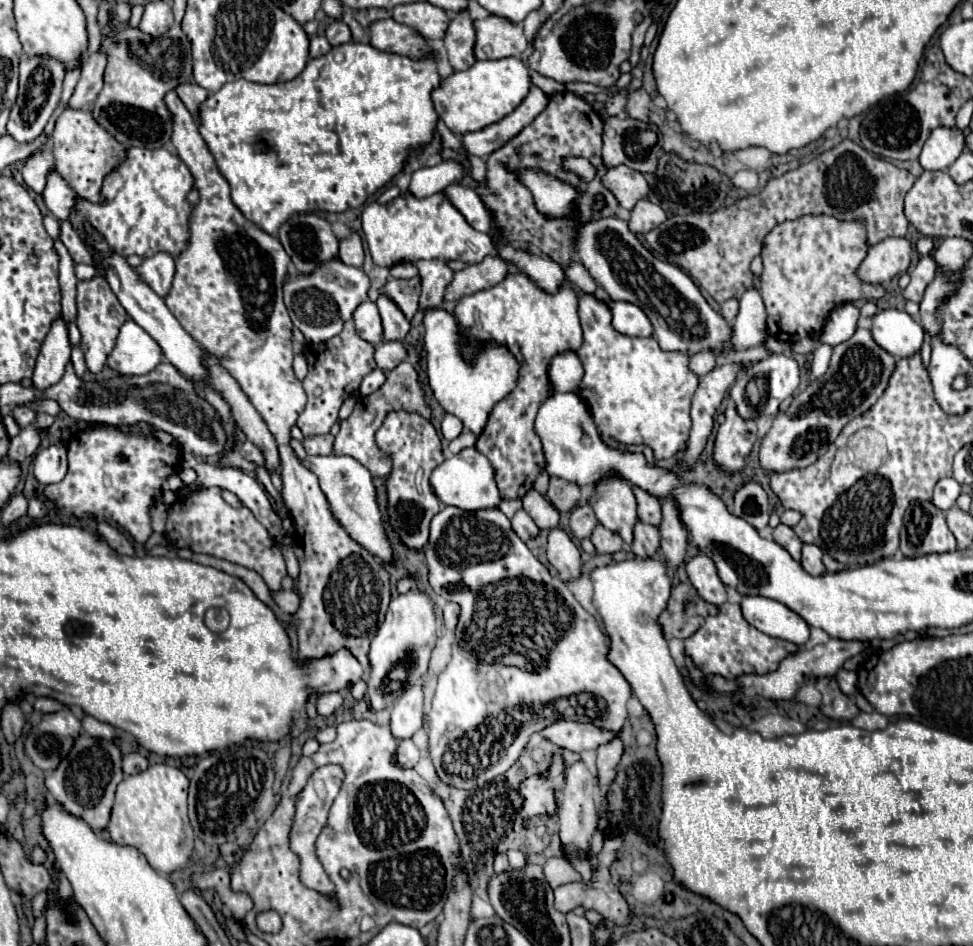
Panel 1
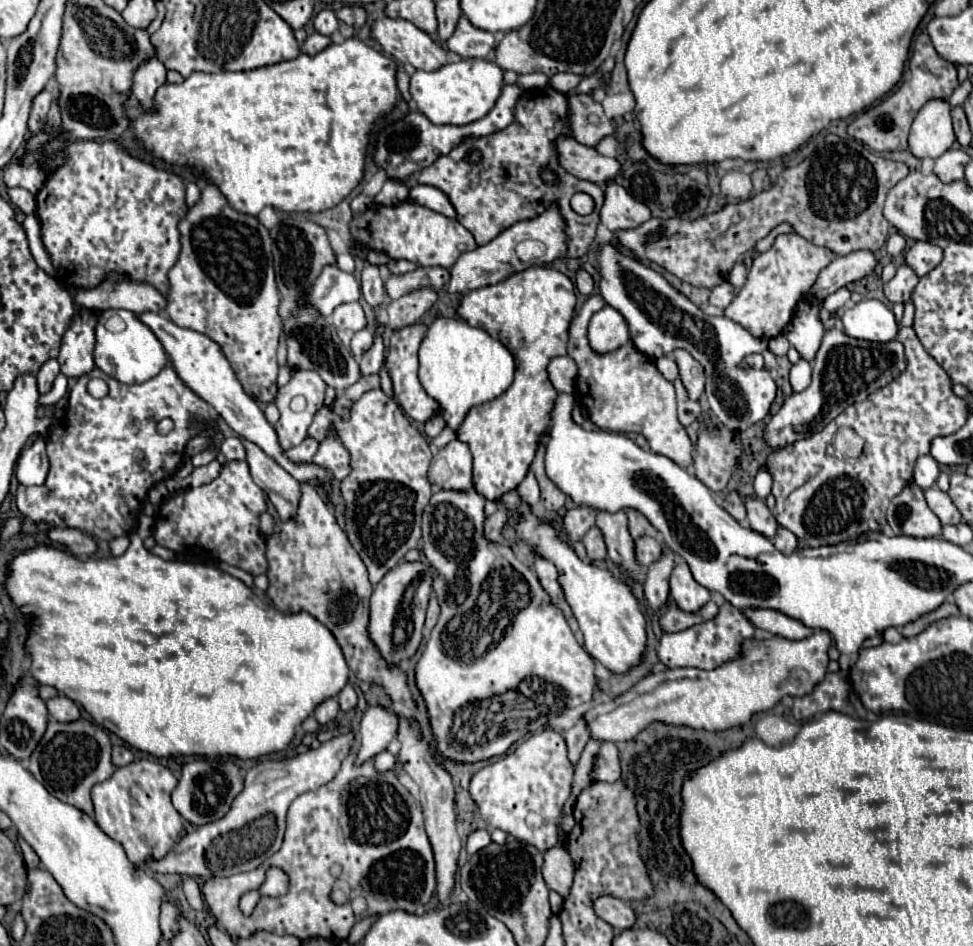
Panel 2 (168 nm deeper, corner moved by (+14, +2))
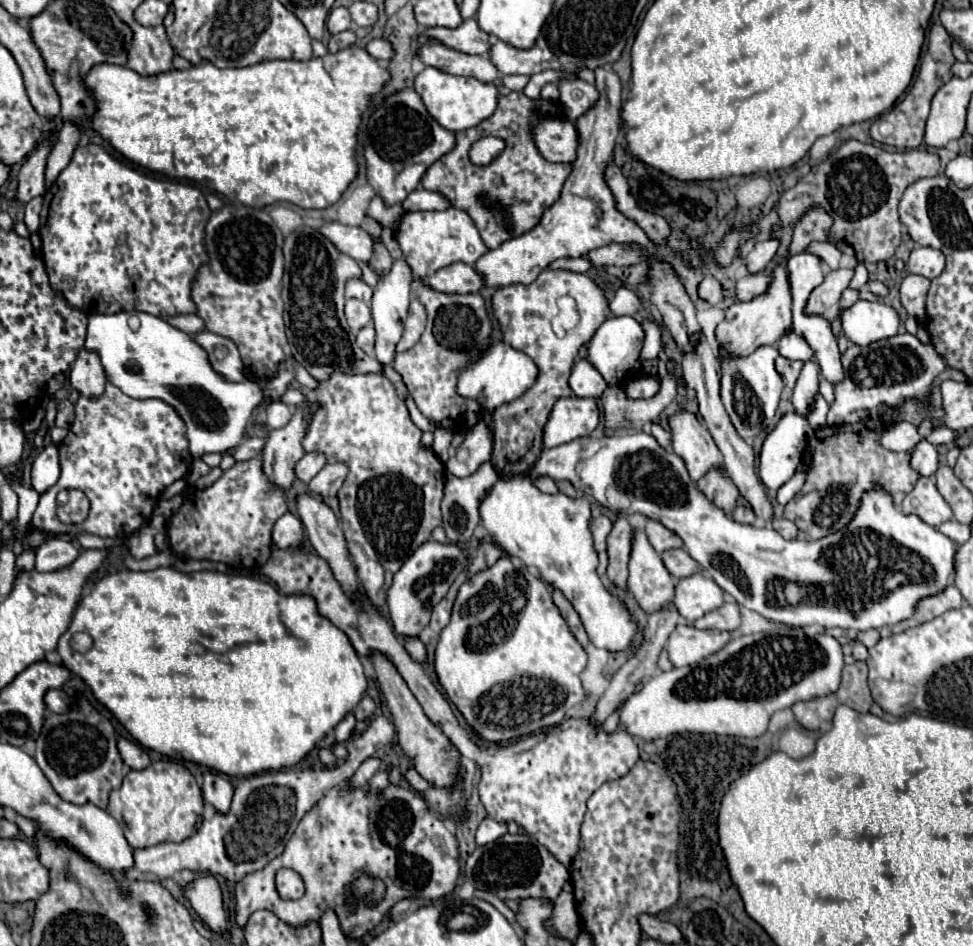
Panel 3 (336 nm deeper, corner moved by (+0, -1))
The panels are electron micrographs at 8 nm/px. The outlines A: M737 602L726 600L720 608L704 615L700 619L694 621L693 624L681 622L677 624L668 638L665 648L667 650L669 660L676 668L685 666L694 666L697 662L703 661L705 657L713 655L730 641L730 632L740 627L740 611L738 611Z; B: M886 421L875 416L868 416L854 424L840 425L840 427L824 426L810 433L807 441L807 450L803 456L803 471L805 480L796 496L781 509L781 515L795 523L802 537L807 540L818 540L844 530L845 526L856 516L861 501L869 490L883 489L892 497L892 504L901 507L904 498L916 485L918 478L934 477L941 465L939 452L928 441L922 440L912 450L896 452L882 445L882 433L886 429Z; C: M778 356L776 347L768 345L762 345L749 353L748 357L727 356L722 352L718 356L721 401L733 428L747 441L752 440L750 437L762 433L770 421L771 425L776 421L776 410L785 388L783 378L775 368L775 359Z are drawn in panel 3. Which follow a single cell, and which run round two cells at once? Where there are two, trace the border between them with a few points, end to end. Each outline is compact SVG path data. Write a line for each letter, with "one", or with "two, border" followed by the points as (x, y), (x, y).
A: two, border (692, 625), (700, 629), (723, 629), (729, 632)
B: two, border (911, 450), (910, 463), (921, 475)
C: one

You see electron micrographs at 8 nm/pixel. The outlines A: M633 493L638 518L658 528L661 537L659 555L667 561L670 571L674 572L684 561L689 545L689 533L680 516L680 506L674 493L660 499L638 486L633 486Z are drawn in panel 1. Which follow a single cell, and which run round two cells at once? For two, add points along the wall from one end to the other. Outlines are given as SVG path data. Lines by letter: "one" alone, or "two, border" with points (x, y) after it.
A: two, border (661, 499), (661, 519), (657, 526)

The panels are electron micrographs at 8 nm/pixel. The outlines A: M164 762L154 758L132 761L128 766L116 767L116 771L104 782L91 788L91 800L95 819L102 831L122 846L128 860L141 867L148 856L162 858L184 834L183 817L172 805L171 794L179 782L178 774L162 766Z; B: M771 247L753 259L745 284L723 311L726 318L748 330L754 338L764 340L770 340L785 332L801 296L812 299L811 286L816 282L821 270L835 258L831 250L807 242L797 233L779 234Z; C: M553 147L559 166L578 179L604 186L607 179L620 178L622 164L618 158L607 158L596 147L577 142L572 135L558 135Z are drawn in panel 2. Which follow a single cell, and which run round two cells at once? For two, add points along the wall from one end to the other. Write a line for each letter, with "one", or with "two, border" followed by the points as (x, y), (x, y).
A: one
B: one
C: one

